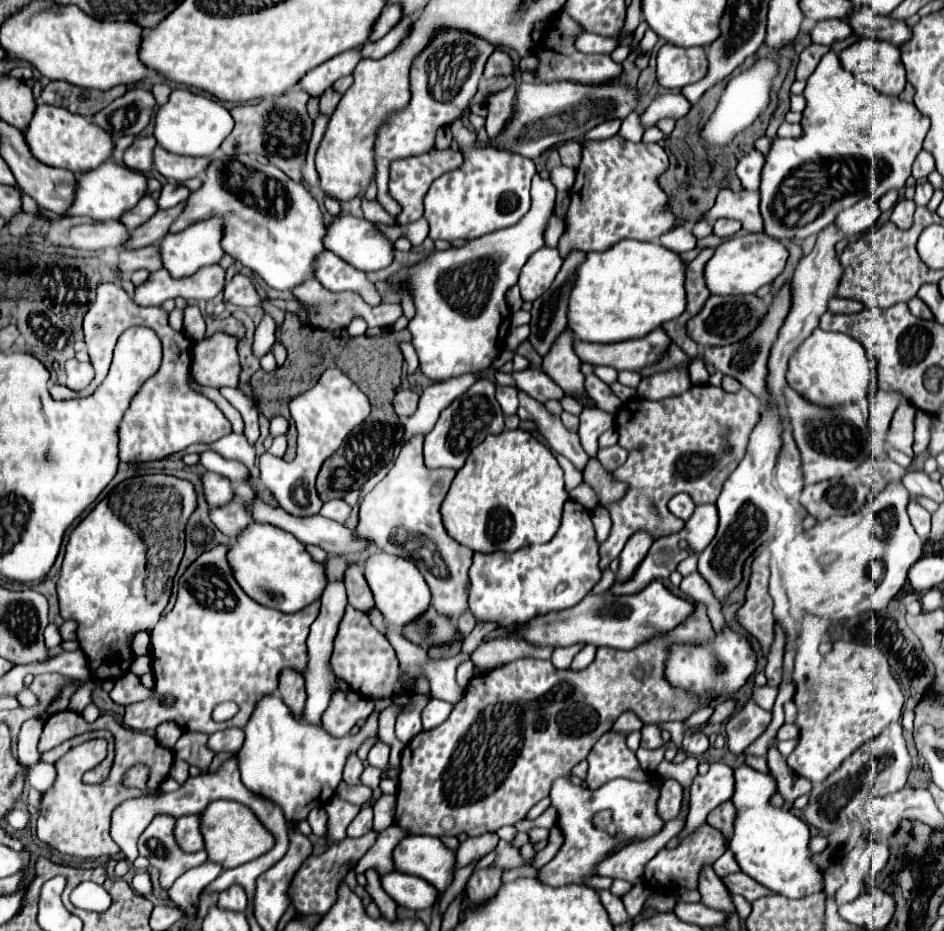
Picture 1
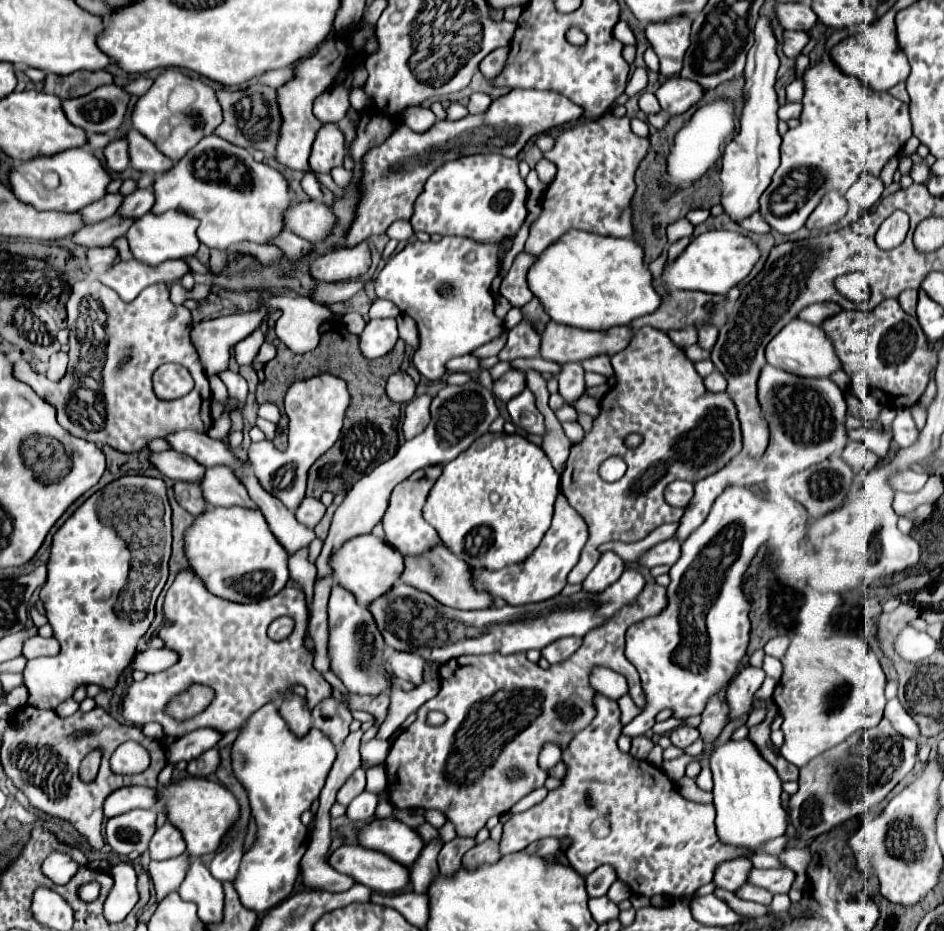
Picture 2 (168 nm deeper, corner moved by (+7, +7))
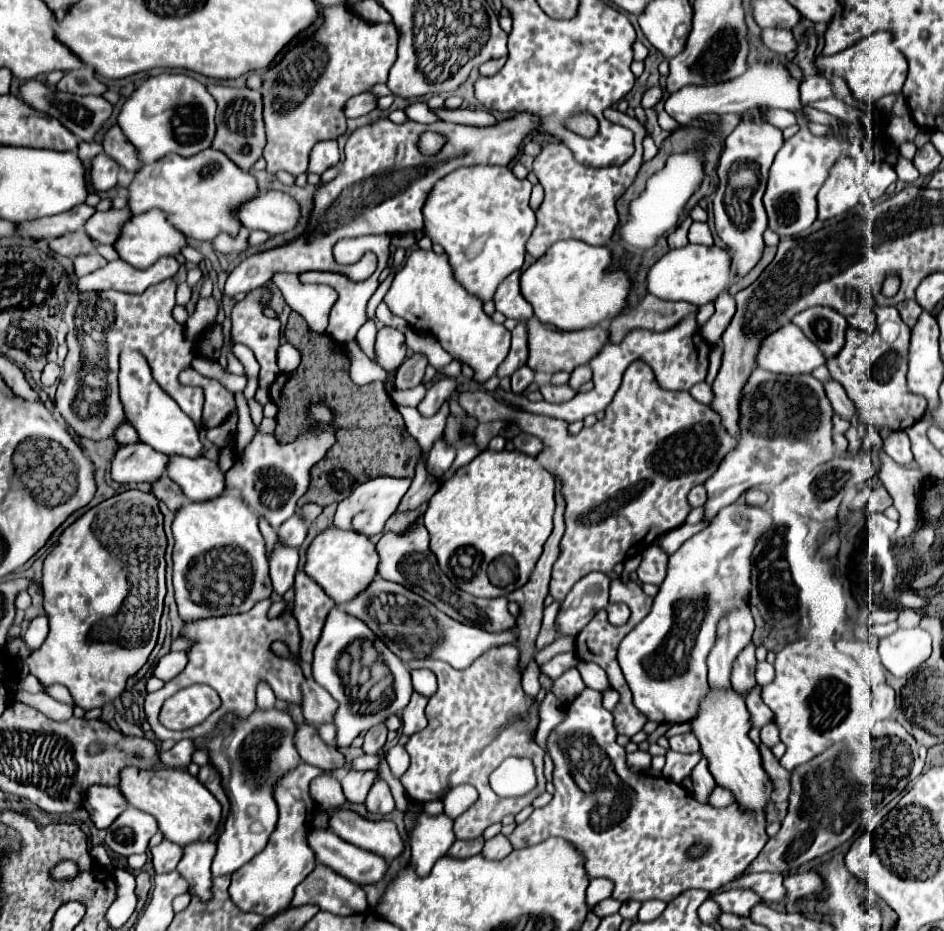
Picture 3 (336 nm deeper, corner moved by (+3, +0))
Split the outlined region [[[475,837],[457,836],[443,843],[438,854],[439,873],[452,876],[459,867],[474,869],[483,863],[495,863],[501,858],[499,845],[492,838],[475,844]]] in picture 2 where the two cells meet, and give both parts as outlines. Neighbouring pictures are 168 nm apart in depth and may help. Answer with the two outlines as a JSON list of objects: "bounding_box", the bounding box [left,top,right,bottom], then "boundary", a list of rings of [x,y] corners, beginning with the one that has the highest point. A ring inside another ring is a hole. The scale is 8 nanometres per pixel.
[{"bounding_box":[438,836,475,876],"boundary":[[[457,836],[443,843],[438,854],[439,873],[452,876],[462,866],[462,859],[467,850],[475,846],[475,837]]]},{"bounding_box":[462,838,501,869],"boundary":[[[487,838],[485,842],[475,844],[473,848],[467,850],[462,859],[462,866],[474,869],[483,863],[495,863],[501,856],[498,843],[492,838]]]}]

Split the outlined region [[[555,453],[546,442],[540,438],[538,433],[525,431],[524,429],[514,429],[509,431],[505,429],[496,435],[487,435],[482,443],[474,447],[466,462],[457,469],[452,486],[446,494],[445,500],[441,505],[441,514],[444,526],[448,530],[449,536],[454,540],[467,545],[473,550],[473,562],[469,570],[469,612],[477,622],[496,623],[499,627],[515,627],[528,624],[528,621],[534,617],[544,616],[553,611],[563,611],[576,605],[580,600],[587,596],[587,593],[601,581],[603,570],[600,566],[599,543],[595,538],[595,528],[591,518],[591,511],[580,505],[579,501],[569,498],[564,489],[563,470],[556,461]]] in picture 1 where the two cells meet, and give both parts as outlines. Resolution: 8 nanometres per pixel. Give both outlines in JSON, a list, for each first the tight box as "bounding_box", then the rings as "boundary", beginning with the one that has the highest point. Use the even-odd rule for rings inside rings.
[{"bounding_box":[441,428,569,553],"boundary":[[[518,428],[514,429],[514,431],[505,429],[496,435],[487,435],[482,443],[479,443],[477,447],[474,447],[474,449],[470,451],[470,454],[468,454],[468,458],[466,458],[466,462],[461,469],[457,469],[454,480],[452,480],[452,486],[450,486],[450,490],[448,490],[448,494],[446,494],[445,500],[441,505],[444,526],[447,528],[449,536],[462,543],[462,545],[467,545],[473,552],[482,553],[497,551],[514,552],[525,545],[544,544],[547,543],[547,541],[550,541],[550,539],[556,535],[560,527],[563,505],[569,498],[569,495],[566,493],[567,491],[564,489],[563,470],[560,468],[560,465],[558,465],[559,463],[556,461],[555,455],[553,450],[547,446],[546,442],[540,438],[538,433]]]},{"bounding_box":[469,498,602,628],"boundary":[[[568,498],[563,505],[560,527],[547,543],[525,545],[514,552],[473,552],[469,570],[469,612],[472,612],[477,622],[496,623],[499,627],[514,628],[528,624],[534,617],[576,605],[601,581],[602,573],[591,511],[580,505],[579,501]]]}]

